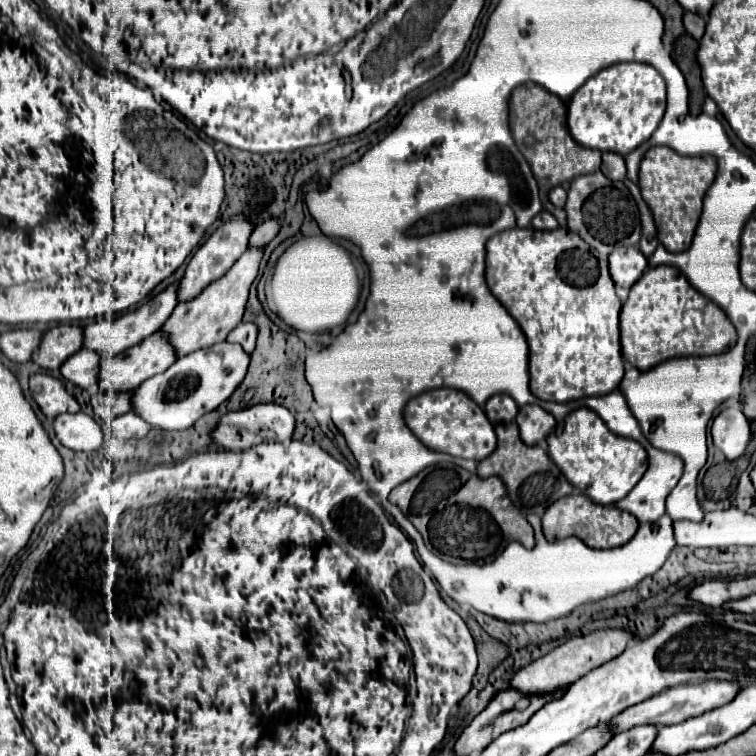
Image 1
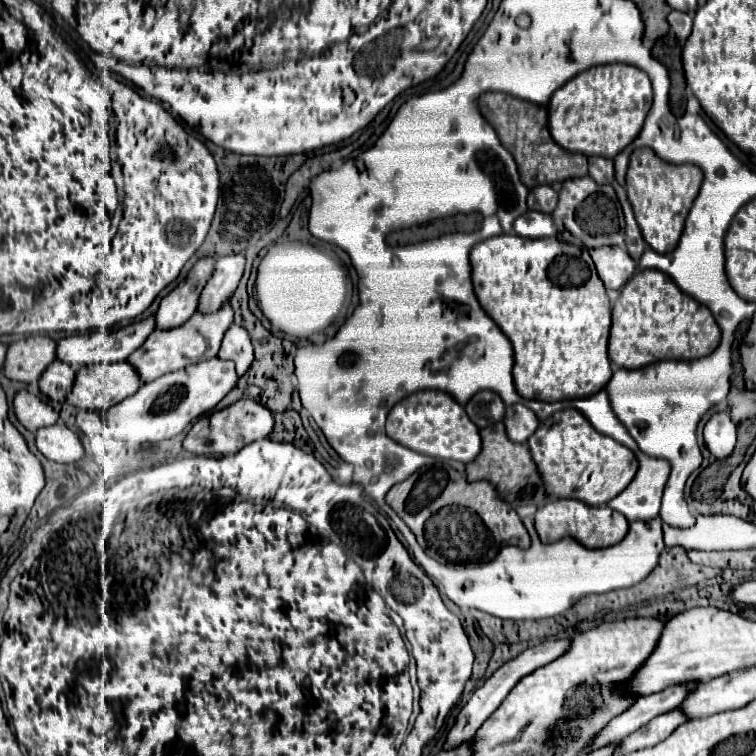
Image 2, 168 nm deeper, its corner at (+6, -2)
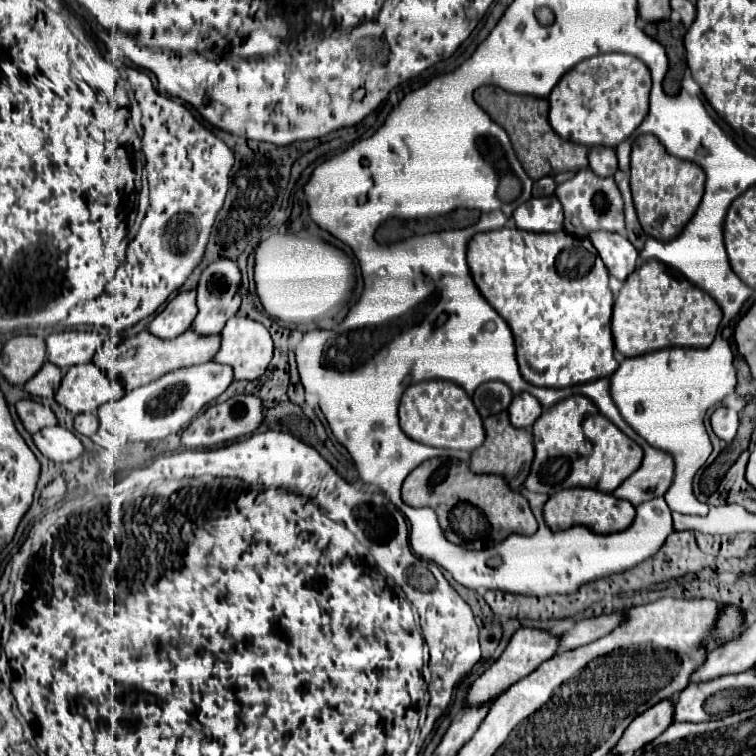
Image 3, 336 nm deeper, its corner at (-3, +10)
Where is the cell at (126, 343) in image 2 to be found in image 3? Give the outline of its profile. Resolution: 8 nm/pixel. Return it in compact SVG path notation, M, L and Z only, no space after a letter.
M57 332L45 338L47 362L67 370L77 364L93 360L93 352L101 348L103 336L99 332Z

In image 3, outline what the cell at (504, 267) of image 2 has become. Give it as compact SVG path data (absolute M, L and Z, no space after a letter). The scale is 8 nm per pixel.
M519 228L479 232L467 246L467 264L477 290L509 324L515 336L517 364L529 384L565 388L607 378L615 372L617 360L613 356L611 336L613 292L609 288L609 272L587 238L575 238L563 230L551 234L525 232Z

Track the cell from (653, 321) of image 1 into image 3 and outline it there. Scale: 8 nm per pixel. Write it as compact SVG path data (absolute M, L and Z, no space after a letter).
M647 260L625 280L615 298L611 334L615 350L623 356L641 356L669 346L707 348L717 334L719 322L721 308L707 292L693 286L681 272L657 260Z

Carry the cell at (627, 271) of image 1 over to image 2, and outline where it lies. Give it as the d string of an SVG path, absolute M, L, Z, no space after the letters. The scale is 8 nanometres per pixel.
M618 246L590 250L590 256L592 256L592 260L596 264L596 272L602 278L606 288L620 290L636 270L636 262L628 256L626 250L622 250Z

